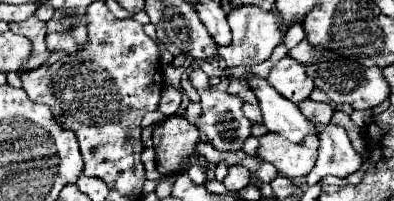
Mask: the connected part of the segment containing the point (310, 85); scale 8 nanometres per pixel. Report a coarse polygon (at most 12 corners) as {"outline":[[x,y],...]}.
{"outline":[[292,57],[280,59],[268,83],[286,99],[308,99],[314,81]]}

